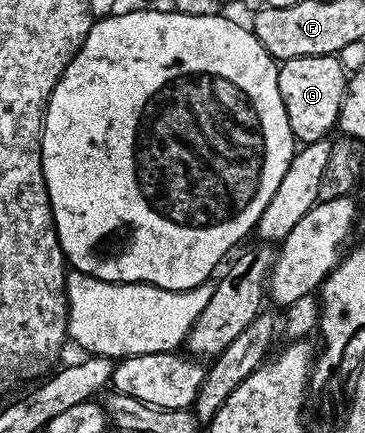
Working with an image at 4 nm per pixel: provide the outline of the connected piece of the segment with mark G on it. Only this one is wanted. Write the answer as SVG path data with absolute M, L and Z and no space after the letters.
M308 55L284 60L277 80L294 140L302 144L322 142L325 134L337 127L347 86L347 72L336 55Z

